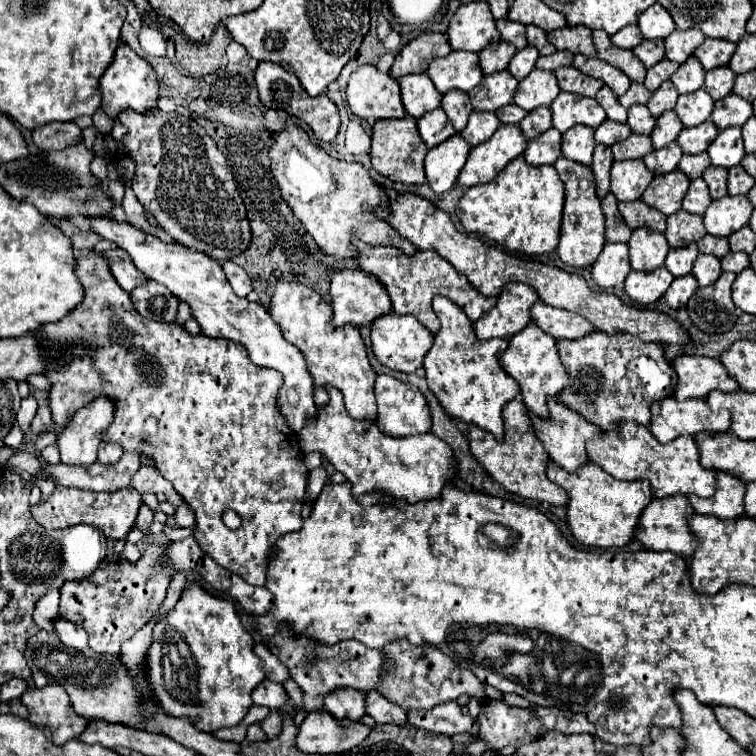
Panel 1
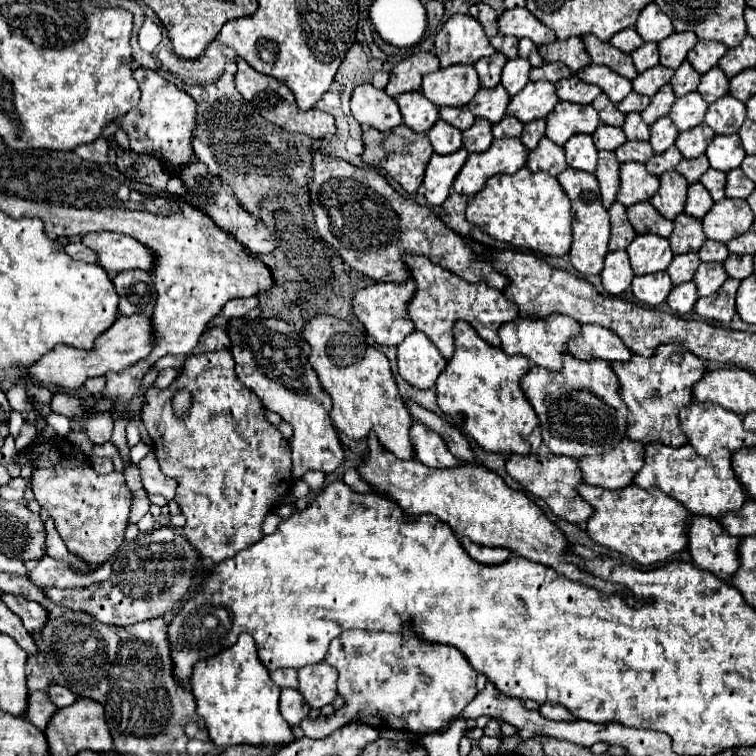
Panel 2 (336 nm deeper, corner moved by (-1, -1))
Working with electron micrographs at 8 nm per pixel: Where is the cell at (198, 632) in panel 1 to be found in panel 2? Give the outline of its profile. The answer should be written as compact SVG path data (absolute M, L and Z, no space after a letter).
M242 633L232 647L224 649L224 653L198 661L190 677L190 687L196 699L196 715L204 719L208 735L216 745L286 745L294 741L290 725L278 711L280 687L276 687L268 675L268 669L264 669L258 659L256 643L250 633Z

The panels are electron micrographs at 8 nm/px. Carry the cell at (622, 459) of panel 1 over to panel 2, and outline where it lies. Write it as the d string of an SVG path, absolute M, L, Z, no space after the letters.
M664 443L644 445L644 465L636 473L634 483L640 489L658 487L666 495L680 501L694 515L718 517L722 513L734 513L746 501L746 491L730 465L732 453L726 447L714 447L710 451L698 453L690 443L682 447L668 447Z

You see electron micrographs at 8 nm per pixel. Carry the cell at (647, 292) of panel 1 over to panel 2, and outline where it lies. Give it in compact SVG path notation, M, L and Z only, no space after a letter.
M666 271L656 273L656 275L640 275L640 277L634 277L634 281L632 281L634 297L652 307L666 301L670 289L672 289L672 281Z

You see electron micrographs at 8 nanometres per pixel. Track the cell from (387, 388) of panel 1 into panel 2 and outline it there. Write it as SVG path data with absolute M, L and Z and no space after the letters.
M412 417L412 425L410 425L410 439L412 439L416 459L426 463L428 467L460 465L460 461L448 451L444 439L414 417Z

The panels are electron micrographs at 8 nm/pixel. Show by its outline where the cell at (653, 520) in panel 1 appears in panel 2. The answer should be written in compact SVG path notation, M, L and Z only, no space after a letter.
M688 515L688 551L700 569L726 581L738 569L738 543L714 517Z

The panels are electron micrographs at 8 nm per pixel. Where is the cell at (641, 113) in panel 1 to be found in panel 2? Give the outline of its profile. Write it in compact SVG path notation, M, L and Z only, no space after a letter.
M628 113L622 129L624 129L624 133L626 133L626 137L628 137L630 141L632 141L632 139L648 141L648 137L650 137L650 127L642 121L640 113Z

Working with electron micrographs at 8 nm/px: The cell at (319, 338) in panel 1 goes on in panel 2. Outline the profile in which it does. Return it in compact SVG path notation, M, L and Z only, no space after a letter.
M316 315L314 319L310 319L302 333L304 341L308 341L308 345L312 347L310 351L310 361L312 367L316 369L318 377L320 377L320 385L322 389L332 397L332 423L336 427L336 433L342 441L342 445L346 445L348 449L352 449L354 453L358 453L360 457L366 453L366 435L370 431L376 431L378 441L384 445L384 449L390 449L396 457L402 459L412 459L412 443L410 443L410 413L398 393L394 375L390 371L390 363L388 357L384 353L380 353L376 347L372 347L366 339L366 335L362 331L358 331L356 327L352 327L348 321L332 317L332 315Z

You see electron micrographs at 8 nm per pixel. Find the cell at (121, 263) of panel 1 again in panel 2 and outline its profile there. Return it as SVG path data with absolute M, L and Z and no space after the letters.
M68 243L66 247L64 247L64 251L72 257L72 259L76 259L76 261L86 261L86 263L98 263L96 261L96 253L92 253L92 249L88 249L84 243Z

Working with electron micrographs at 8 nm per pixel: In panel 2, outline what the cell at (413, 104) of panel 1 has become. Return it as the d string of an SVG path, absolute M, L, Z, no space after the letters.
M422 91L402 93L398 99L398 107L404 123L416 133L426 133L438 121L438 107L430 103Z

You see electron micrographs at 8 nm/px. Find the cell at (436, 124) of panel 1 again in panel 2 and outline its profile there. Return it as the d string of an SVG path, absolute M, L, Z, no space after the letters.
M438 119L430 129L428 129L428 139L434 147L436 153L440 155L448 155L448 153L454 153L462 147L462 133L460 129L456 129L454 125L448 125L446 121Z

